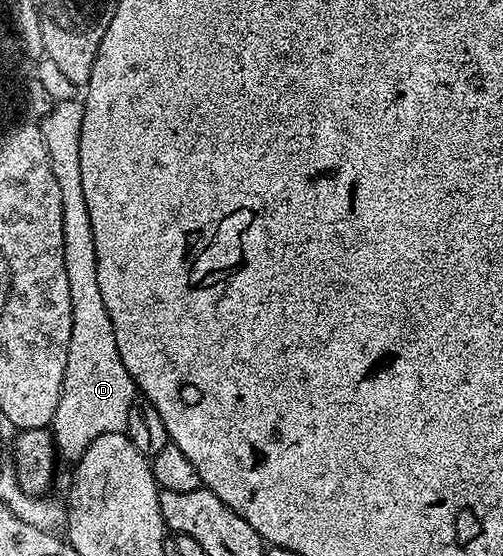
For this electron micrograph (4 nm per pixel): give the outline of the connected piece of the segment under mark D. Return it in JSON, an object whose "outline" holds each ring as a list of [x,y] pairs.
{"outline":[[[63,98],[54,103],[38,123],[45,148],[49,148],[49,164],[61,191],[61,220],[65,232],[65,276],[69,276],[69,300],[73,304],[73,328],[69,336],[69,352],[63,377],[63,391],[55,419],[49,427],[55,447],[60,455],[71,460],[79,459],[97,440],[97,436],[121,434],[126,431],[129,408],[137,400],[135,382],[129,376],[125,364],[121,364],[121,352],[117,352],[117,340],[113,332],[113,320],[105,308],[101,288],[97,285],[97,248],[93,248],[93,224],[89,224],[89,207],[85,205],[85,188],[81,188],[81,124],[83,123],[83,102],[75,98]]]}

